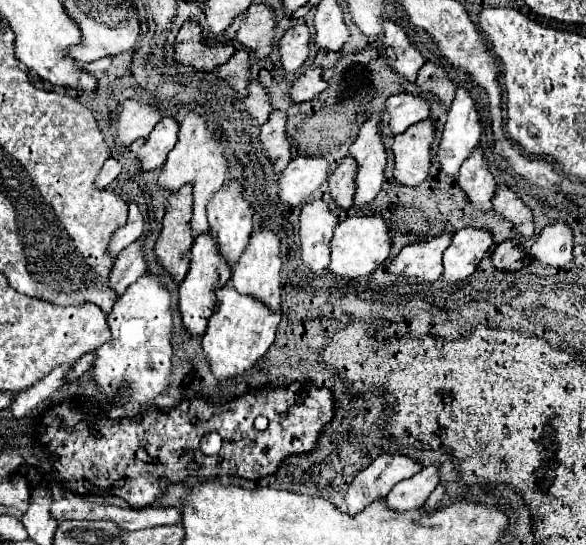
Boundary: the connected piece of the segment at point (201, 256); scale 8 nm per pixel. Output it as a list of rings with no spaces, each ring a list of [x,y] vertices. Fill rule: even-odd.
[[[210,232],[198,236],[192,246],[192,262],[190,270],[180,284],[180,312],[182,312],[182,322],[186,330],[194,336],[200,336],[206,332],[206,324],[210,314],[214,312],[214,300],[216,300],[216,290],[230,280],[232,268],[226,268],[226,260],[218,256],[218,244],[214,244],[214,236]]]

